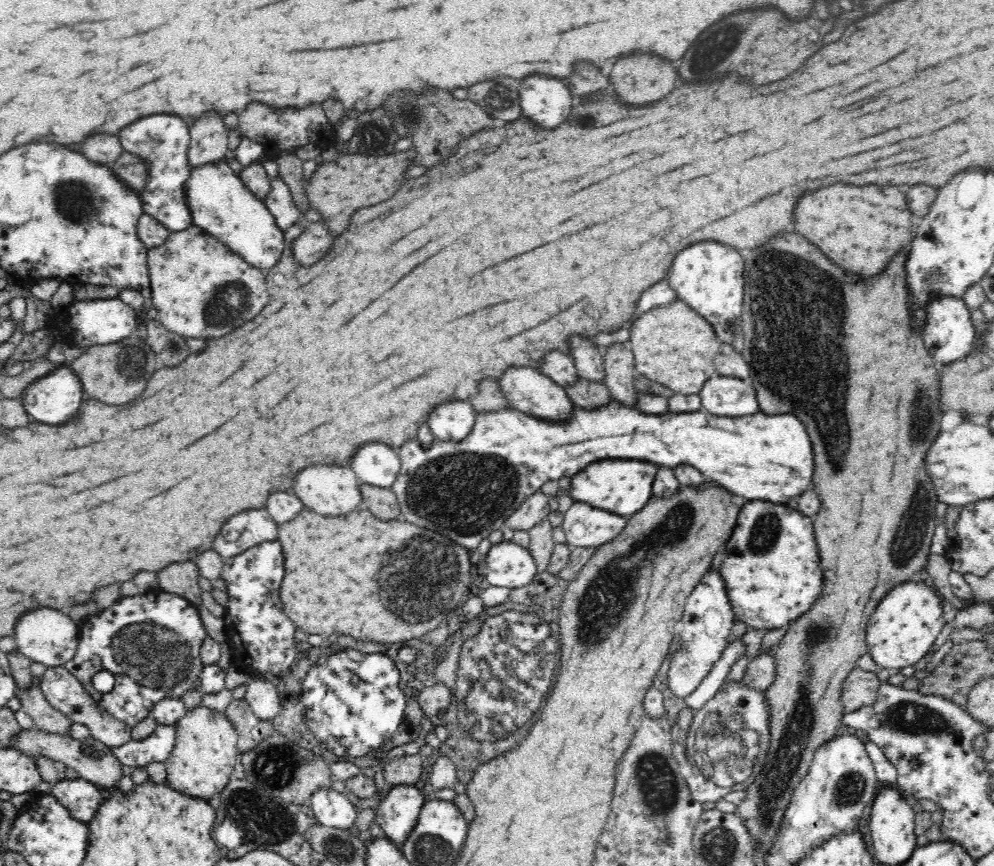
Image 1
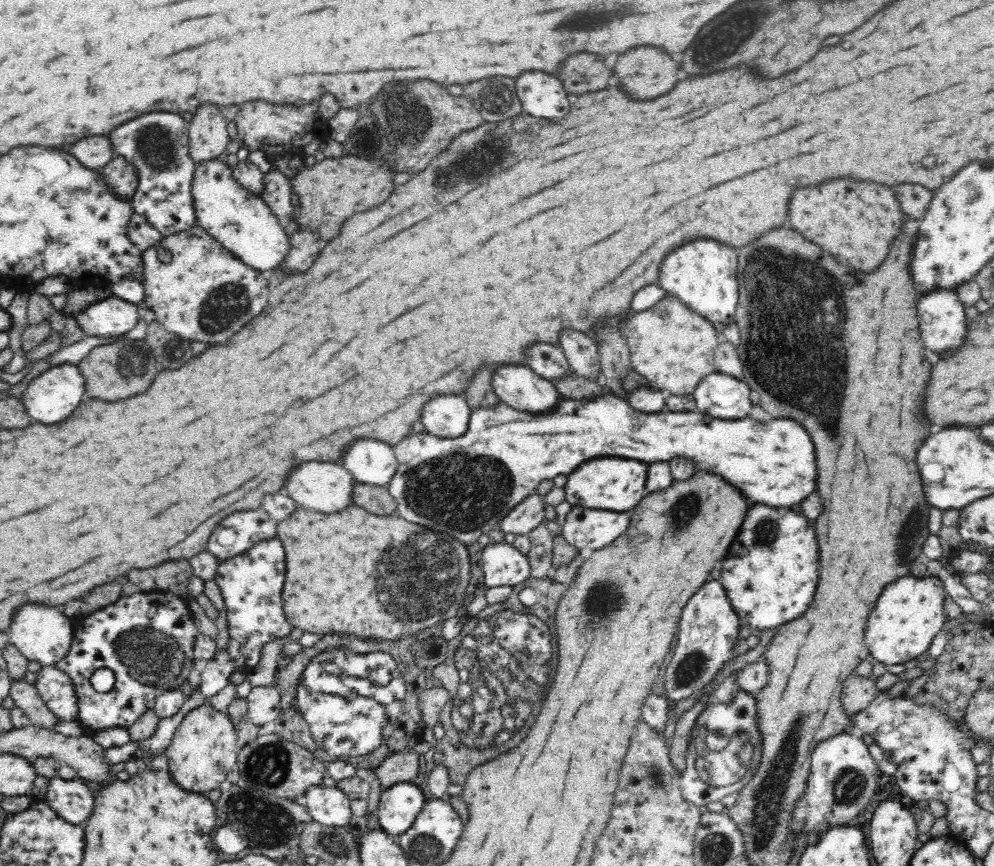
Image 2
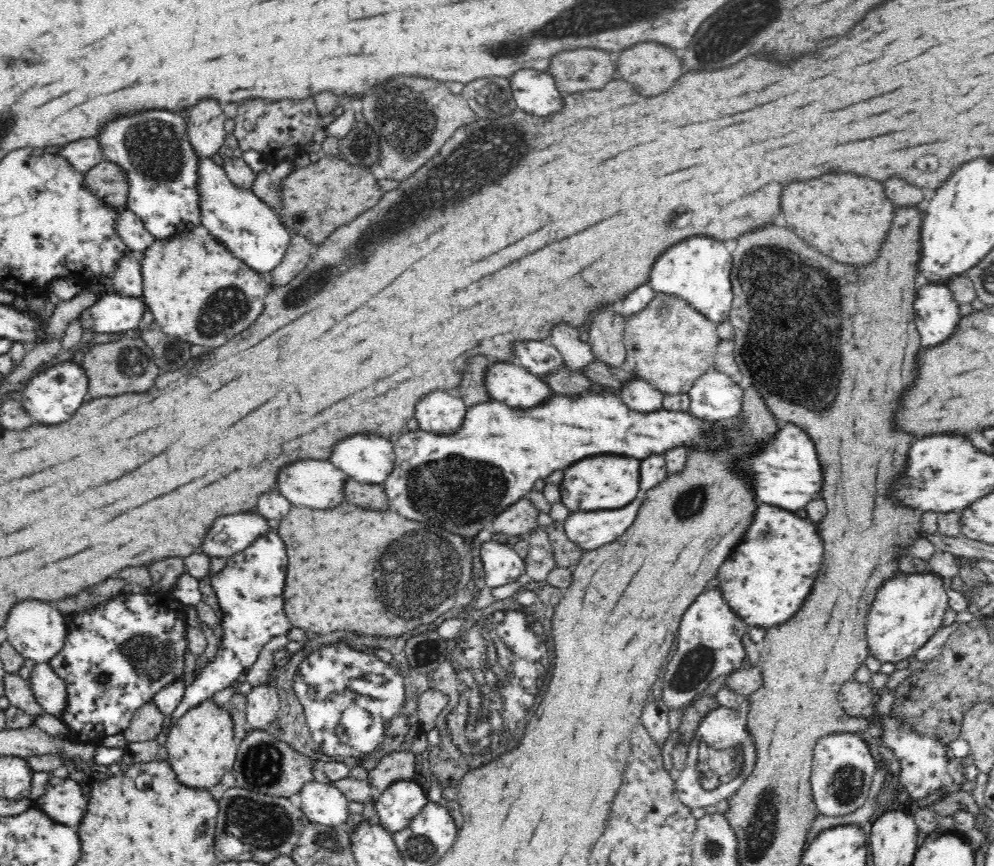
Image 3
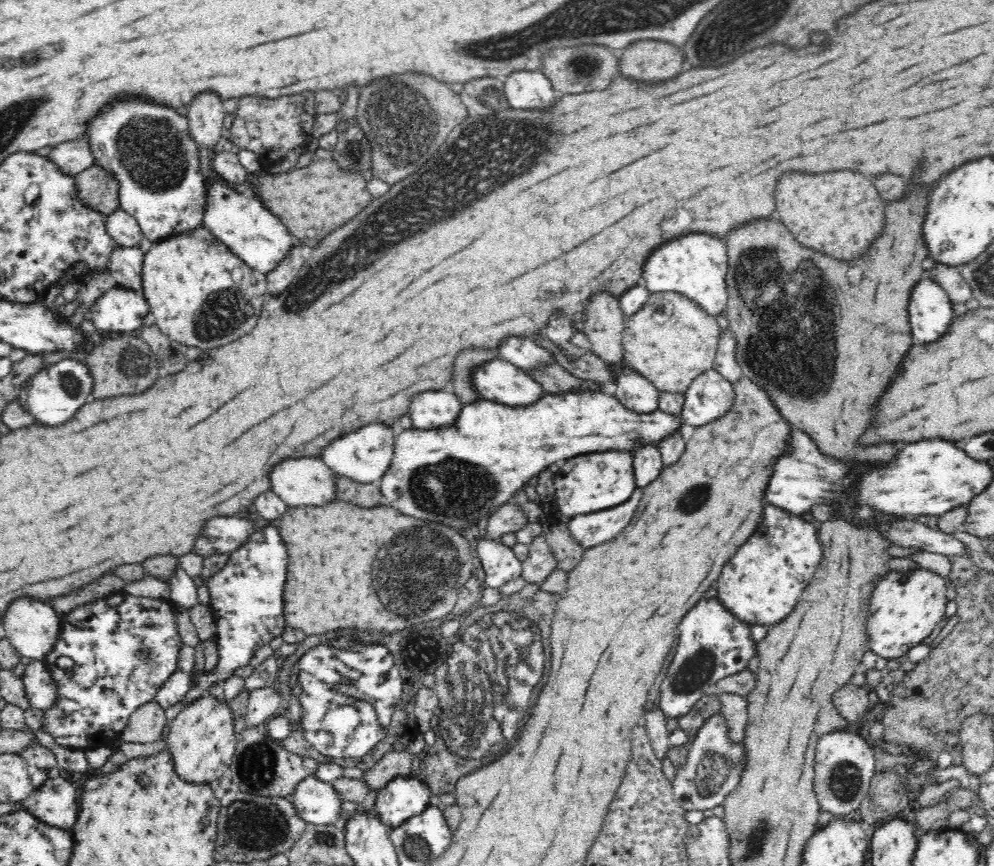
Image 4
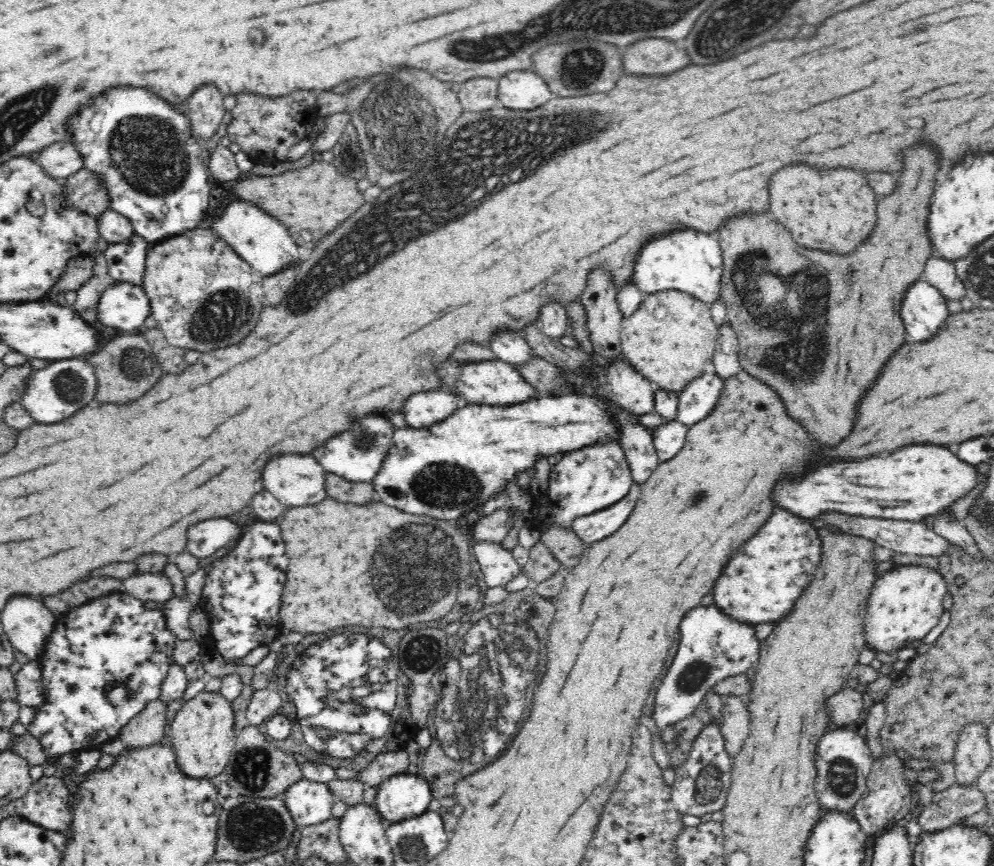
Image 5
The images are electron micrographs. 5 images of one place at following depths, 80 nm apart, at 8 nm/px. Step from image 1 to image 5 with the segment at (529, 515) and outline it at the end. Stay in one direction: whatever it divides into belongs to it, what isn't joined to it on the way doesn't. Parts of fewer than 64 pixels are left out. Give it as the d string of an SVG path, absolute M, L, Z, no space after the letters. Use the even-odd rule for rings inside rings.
M496 509L491 514L476 522L473 530L473 540L476 542L492 542L501 544L512 527L512 513L509 509Z

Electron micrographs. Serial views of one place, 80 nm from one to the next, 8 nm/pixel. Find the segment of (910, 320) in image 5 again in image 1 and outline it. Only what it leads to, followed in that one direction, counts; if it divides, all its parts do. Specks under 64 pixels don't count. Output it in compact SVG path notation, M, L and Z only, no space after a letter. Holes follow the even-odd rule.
M941 296L930 299L925 308L926 324L919 331L926 349L932 352L936 360L936 368L950 364L958 358L964 358L974 344L976 330L970 320L970 308L958 297Z

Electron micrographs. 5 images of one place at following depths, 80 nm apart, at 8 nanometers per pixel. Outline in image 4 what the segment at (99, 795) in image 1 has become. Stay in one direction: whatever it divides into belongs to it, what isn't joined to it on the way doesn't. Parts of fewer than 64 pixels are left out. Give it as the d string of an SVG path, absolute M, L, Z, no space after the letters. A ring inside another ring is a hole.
M64 777L50 778L23 801L23 810L50 827L71 830L78 816L78 796Z

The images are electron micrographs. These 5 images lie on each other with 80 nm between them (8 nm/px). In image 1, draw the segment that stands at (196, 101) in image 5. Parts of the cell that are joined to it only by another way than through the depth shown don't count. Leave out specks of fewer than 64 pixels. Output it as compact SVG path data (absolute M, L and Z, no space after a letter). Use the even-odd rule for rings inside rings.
M206 112L204 116L199 116L190 126L190 166L193 168L224 161L228 152L228 133L222 116L218 116L216 112Z

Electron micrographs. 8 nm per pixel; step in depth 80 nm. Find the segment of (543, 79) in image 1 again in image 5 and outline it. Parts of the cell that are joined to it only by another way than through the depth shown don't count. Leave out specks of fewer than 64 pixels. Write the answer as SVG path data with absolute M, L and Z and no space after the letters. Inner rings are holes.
M508 72L498 81L498 98L506 108L534 110L552 100L549 86L534 72Z

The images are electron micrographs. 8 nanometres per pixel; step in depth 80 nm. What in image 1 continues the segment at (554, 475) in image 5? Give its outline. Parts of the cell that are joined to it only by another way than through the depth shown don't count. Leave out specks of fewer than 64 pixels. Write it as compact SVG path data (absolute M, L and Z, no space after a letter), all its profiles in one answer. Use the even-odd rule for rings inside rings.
M608 459L599 460L594 464L588 464L582 472L578 472L576 476L572 476L572 485L570 486L569 494L575 502L585 502L593 507L604 509L616 513L620 516L628 517L638 512L648 499L652 498L652 484L656 480L656 472L660 465L642 460L624 460L624 459Z

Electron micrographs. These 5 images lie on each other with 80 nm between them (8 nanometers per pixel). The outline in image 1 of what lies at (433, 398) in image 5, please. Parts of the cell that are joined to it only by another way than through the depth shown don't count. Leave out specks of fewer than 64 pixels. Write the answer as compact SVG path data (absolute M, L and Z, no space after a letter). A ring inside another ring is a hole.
M444 402L428 416L428 426L435 439L459 441L472 430L476 416L470 402Z

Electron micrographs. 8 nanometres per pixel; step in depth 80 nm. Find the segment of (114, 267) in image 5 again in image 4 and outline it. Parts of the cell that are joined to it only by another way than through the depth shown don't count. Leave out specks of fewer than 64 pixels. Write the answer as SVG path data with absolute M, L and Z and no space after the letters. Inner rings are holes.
M138 246L118 247L109 256L107 269L118 287L143 292L144 252Z

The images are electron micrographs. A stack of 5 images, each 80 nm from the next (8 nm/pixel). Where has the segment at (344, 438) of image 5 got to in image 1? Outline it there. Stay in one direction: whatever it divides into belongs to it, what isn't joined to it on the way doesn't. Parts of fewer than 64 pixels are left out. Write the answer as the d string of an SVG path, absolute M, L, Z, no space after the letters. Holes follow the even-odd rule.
M368 442L356 450L350 467L361 483L391 488L399 476L401 460L397 449L380 442Z

